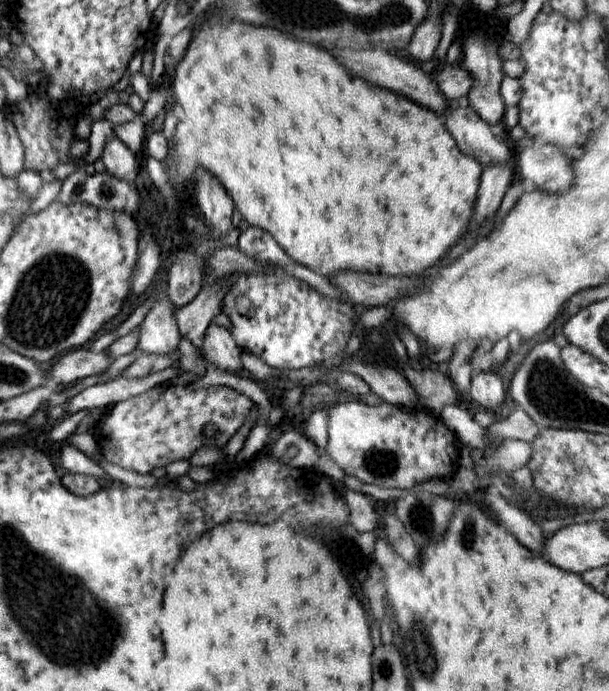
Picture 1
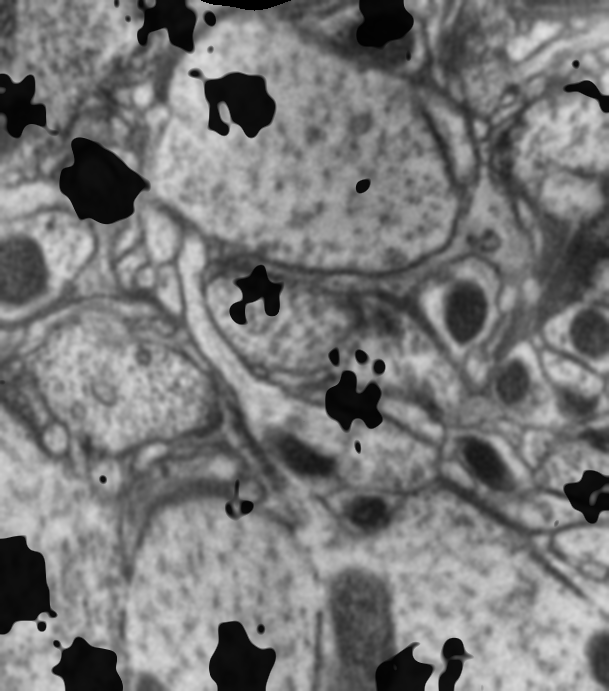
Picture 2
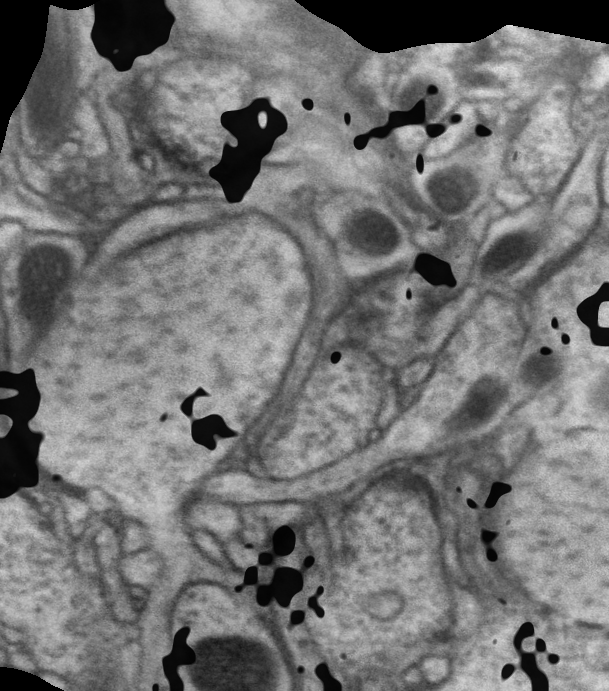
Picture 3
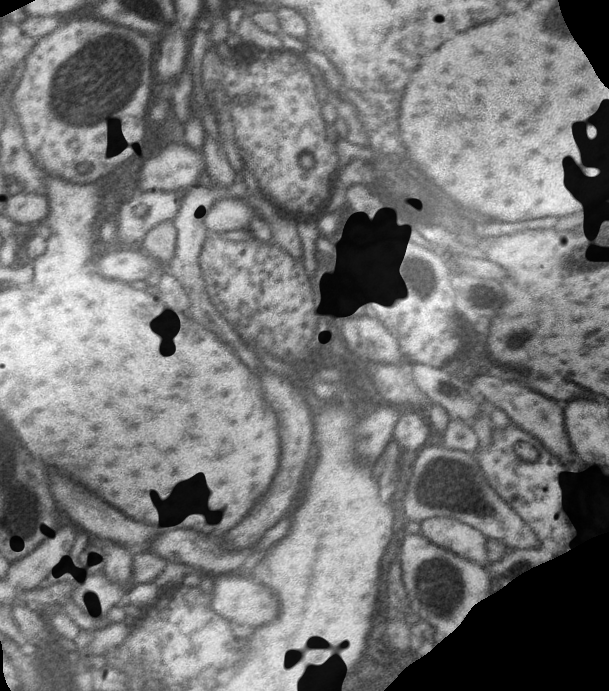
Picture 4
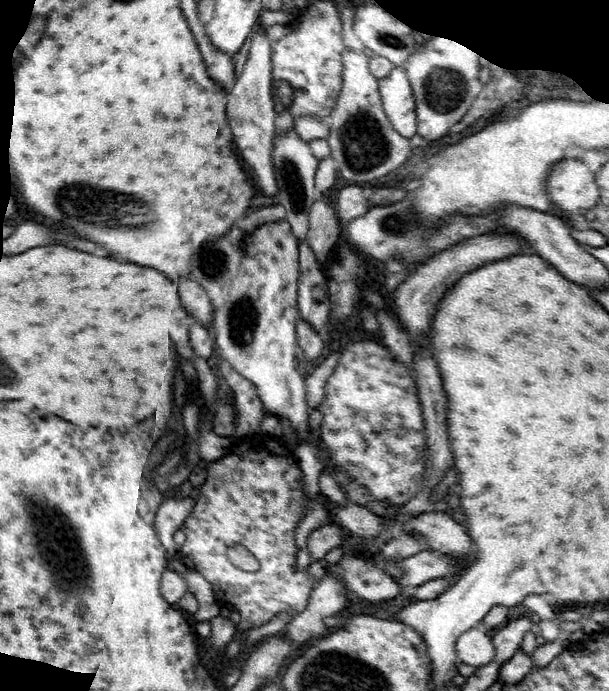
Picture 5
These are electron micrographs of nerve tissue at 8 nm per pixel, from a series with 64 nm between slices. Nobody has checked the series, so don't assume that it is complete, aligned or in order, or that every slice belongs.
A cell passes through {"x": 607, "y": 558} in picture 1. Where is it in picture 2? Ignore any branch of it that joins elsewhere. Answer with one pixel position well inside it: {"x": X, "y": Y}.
{"x": 601, "y": 542}

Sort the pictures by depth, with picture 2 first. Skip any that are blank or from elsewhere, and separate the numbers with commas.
2, 3, 5, 4, 1

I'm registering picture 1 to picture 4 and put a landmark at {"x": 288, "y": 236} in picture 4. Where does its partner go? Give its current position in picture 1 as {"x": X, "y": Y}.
{"x": 265, "y": 373}

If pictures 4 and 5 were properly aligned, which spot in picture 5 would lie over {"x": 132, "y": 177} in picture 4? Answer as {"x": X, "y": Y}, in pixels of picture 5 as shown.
{"x": 384, "y": 601}

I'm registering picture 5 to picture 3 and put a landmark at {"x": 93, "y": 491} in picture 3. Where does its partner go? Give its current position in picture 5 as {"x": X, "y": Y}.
{"x": 549, "y": 597}

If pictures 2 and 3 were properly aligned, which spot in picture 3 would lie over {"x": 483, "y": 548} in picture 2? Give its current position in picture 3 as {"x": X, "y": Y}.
{"x": 601, "y": 273}

